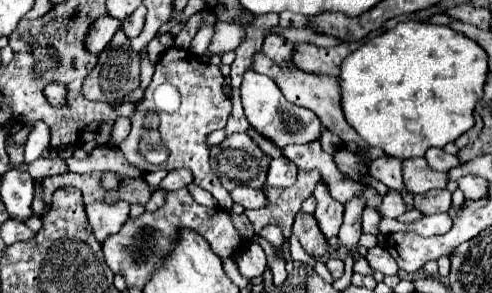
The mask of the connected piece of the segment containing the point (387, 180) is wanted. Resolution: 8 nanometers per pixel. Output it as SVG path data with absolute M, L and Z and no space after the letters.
M391 156L377 158L369 162L369 170L371 170L371 176L383 182L387 188L401 192L407 210L413 210L413 194L403 184L403 160L401 158L391 158Z

